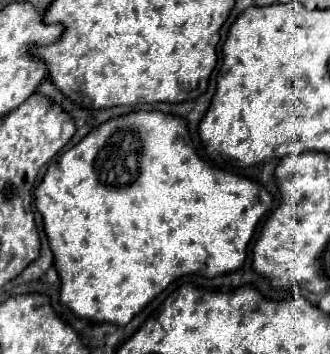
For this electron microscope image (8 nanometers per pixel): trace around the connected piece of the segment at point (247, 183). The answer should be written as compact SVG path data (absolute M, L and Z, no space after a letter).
M158 110L152 112L130 112L126 116L112 118L98 128L94 128L88 136L84 136L74 148L64 152L54 164L48 166L48 172L40 186L34 190L36 208L44 218L44 230L50 242L50 250L54 254L54 266L58 268L60 276L60 300L80 318L88 318L92 322L114 322L120 326L126 326L152 298L156 298L172 280L184 276L184 274L202 274L202 276L218 276L224 272L234 272L244 264L246 248L254 236L256 224L260 218L272 208L274 198L262 186L260 182L254 182L250 178L226 172L222 168L216 168L208 162L204 162L190 140L186 120L180 116L164 114Z

